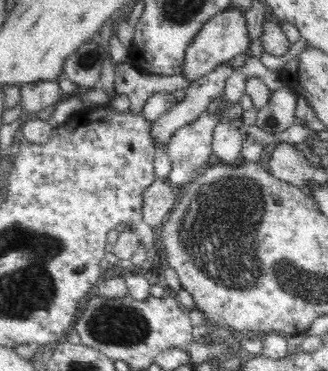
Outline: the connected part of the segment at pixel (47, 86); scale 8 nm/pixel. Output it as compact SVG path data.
M58 79L39 81L21 85L21 100L18 105L23 107L23 114L34 114L44 107L54 106L61 102L64 92L60 88Z

